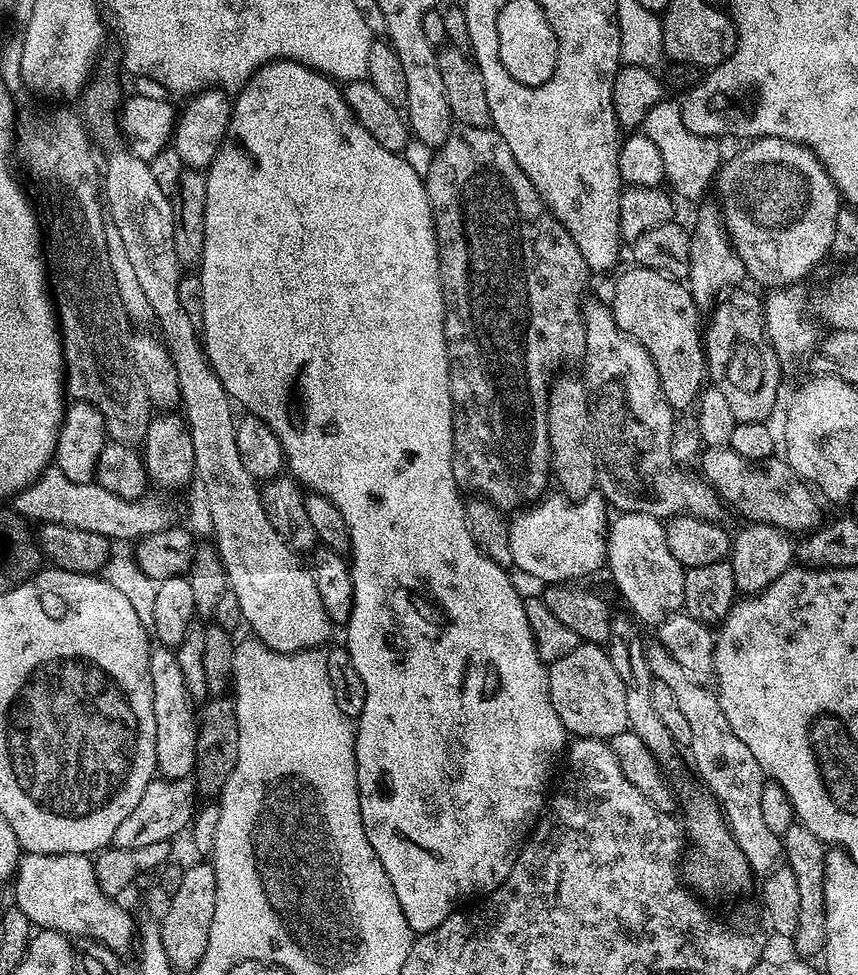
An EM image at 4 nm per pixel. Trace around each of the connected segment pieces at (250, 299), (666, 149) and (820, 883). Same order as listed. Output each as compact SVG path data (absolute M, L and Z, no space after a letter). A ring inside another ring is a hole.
M276 60L276 61L275 61L275 62L273 62L273 64L263 64L263 66L262 66L262 67L261 67L261 68L260 68L260 69L259 69L259 70L258 70L258 71L256 71L256 73L254 73L254 75L253 75L253 76L251 76L251 78L249 78L249 80L247 80L247 81L246 81L246 82L245 82L245 83L244 83L244 87L243 87L243 88L241 88L241 89L239 89L239 91L237 91L237 92L236 92L236 93L235 93L235 96L234 96L234 103L233 103L233 105L232 105L232 117L231 117L231 118L230 118L230 126L229 126L229 127L228 127L228 129L227 129L227 130L226 130L226 134L225 134L225 135L224 135L224 141L223 141L223 142L222 142L222 146L221 146L221 147L220 147L220 148L219 148L219 149L218 149L218 150L217 150L217 152L216 152L216 156L215 156L215 157L214 157L214 158L213 158L213 160L212 160L212 162L211 162L211 164L209 164L209 165L208 165L208 167L207 167L207 169L206 169L206 175L207 175L207 177L208 177L208 185L207 185L207 186L206 186L206 226L205 226L205 227L204 227L204 256L203 256L203 257L202 257L202 259L200 259L200 261L198 261L198 268L200 268L200 269L198 269L198 275L199 275L199 278L200 278L200 297L201 297L201 298L202 298L202 310L203 310L203 311L204 311L204 315L203 315L203 317L202 317L202 323L204 323L204 328L203 328L203 324L202 324L202 343L203 343L203 346L204 346L204 352L205 352L205 354L206 354L206 355L207 355L207 356L208 356L208 360L209 360L209 361L210 361L210 362L211 362L211 363L212 363L212 368L213 368L213 369L214 369L214 371L216 371L216 373L217 373L217 374L218 374L218 378L219 378L219 379L220 379L220 381L221 381L221 382L222 382L222 386L223 386L223 387L224 387L224 389L226 389L226 391L227 391L227 392L228 392L228 395L229 395L229 397L231 397L231 399L232 399L232 400L233 400L233 401L235 401L235 403L236 403L236 404L237 404L237 405L239 405L239 407L240 407L240 404L241 404L241 406L242 406L242 407L244 407L244 409L243 409L243 411L244 411L244 412L245 412L245 413L248 413L248 414L251 414L251 415L254 415L254 416L257 416L257 417L258 417L258 418L262 418L262 422L266 422L266 426L270 426L270 430L274 430L274 434L275 434L275 435L276 435L276 437L278 437L278 438L279 438L279 439L280 439L280 441L281 441L281 442L282 442L282 450L283 450L283 451L284 451L284 458L285 458L285 461L286 461L286 468L287 468L287 471L288 471L288 472L289 472L289 473L291 473L291 475L292 475L292 476L293 476L293 477L295 477L295 479L296 479L296 480L297 480L297 481L299 481L299 483L300 483L300 484L301 484L301 485L303 485L303 487L304 487L304 488L305 488L305 489L308 489L308 490L311 490L311 491L312 491L312 492L313 492L313 493L315 493L315 495L317 495L317 496L325 496L325 497L326 497L326 498L330 498L330 502L334 502L334 506L338 506L338 510L342 510L342 518L346 518L346 526L347 526L347 527L348 527L348 538L349 538L349 541L350 541L350 553L351 553L351 552L352 552L352 556L351 556L351 555L350 555L350 567L351 567L351 569L352 569L352 581L353 581L353 582L354 582L354 602L353 602L353 603L352 603L352 613L351 613L351 614L350 614L350 618L349 618L349 619L348 619L348 623L347 623L347 625L346 625L346 631L348 631L348 641L346 641L346 647L347 647L347 649L348 649L348 652L349 652L349 654L350 654L350 658L351 658L351 659L352 659L352 660L353 660L353 664L354 664L354 668L355 668L355 669L356 669L356 670L358 670L358 674L360 674L360 675L361 675L361 678L362 678L362 682L364 682L364 683L365 683L365 708L364 708L364 709L363 709L363 710L362 710L362 712L361 712L361 714L360 714L360 716L359 716L359 717L358 717L358 719L357 719L357 720L356 720L356 721L355 721L355 724L354 724L354 727L355 727L355 730L356 730L356 769L357 769L357 770L358 770L358 786L359 786L359 787L360 787L360 809L361 809L361 810L362 810L362 826L363 826L363 827L364 827L364 829L365 829L365 830L366 830L366 838L367 838L367 839L368 839L368 841L369 841L369 842L370 842L370 846L374 846L374 854L378 854L378 862L382 862L382 870L386 870L386 874L387 874L387 875L388 875L388 877L389 877L389 878L390 878L390 882L391 882L391 883L392 883L392 885L393 885L393 886L394 886L394 894L395 894L395 895L396 895L396 897L397 897L397 898L398 898L398 902L399 902L399 903L400 903L400 905L401 905L401 906L402 906L402 914L406 914L406 922L407 922L407 923L408 923L408 925L409 925L409 926L410 926L410 927L412 927L412 931L413 931L413 933L416 933L416 934L419 934L419 933L422 933L422 932L429 932L429 931L430 931L430 930L434 930L434 929L435 929L435 928L436 928L436 927L437 927L437 926L439 926L439 925L440 925L440 923L442 923L442 922L443 922L443 921L444 921L444 920L447 920L447 919L449 919L449 917L451 917L451 915L452 915L452 913L453 913L453 912L455 912L455 911L457 911L457 908L458 908L458 905L459 905L459 904L456 904L456 903L458 903L458 902L459 902L459 900L462 900L462 899L464 899L464 898L465 898L465 897L466 897L466 896L474 896L474 898L476 898L476 897L479 897L479 896L480 896L480 894L481 894L481 893L482 893L482 892L483 892L483 891L484 891L484 888L493 888L493 887L496 887L496 884L499 884L499 883L500 883L500 880L503 880L503 878L504 878L504 873L505 873L505 872L508 872L508 868L509 868L509 864L511 864L511 863L512 863L512 854L513 854L513 848L522 848L522 845L523 845L523 843L524 843L524 841L525 841L525 840L527 840L527 839L528 839L528 837L529 837L529 835L530 835L530 833L531 833L531 831L532 831L532 829L533 829L533 828L535 828L535 827L536 827L536 823L537 823L537 821L538 821L538 820L539 820L539 819L540 819L540 817L541 817L541 815L542 815L542 809L543 809L543 808L544 808L544 807L545 807L545 804L546 804L546 797L547 797L547 796L548 796L548 795L549 795L549 792L548 792L548 779L550 779L550 778L551 778L551 776L552 776L552 767L554 767L554 766L555 766L555 764L556 764L556 759L558 759L558 758L559 758L559 756L560 756L560 759L561 759L561 756L562 756L562 753L563 753L563 752L564 752L564 751L565 751L565 748L566 748L566 733L565 733L565 731L564 731L564 727L563 727L563 726L562 726L562 722L561 722L561 721L560 721L560 719L559 719L559 718L558 718L558 714L557 714L557 713L556 713L556 711L555 711L555 710L554 710L554 706L553 706L553 705L552 705L552 699L550 699L550 697L548 697L548 670L547 670L547 667L546 667L546 665L545 665L545 663L544 663L544 661L543 661L543 660L541 660L541 658L540 658L540 655L539 655L539 654L538 654L538 650L537 650L537 649L536 649L536 643L535 643L535 642L534 642L534 634L533 634L533 633L532 633L532 631L531 631L531 630L530 630L530 622L529 622L529 621L528 621L528 619L527 619L527 618L526 618L526 610L525 610L525 609L524 609L524 602L525 602L525 597L524 597L524 596L523 596L523 595L521 595L521 596L520 596L520 592L519 592L519 590L518 590L518 589L516 589L516 588L515 588L515 586L514 586L514 585L512 585L512 580L511 580L511 578L510 578L510 577L508 577L508 576L507 576L507 574L506 574L506 573L504 573L504 568L503 568L503 566L502 566L502 565L500 565L500 564L495 564L495 562L494 562L494 561L492 561L492 560L491 560L491 558L490 558L490 557L488 557L488 556L487 556L487 554L486 554L486 553L484 553L484 552L483 552L483 550L482 550L482 549L480 549L480 548L479 548L479 546L478 546L478 545L476 545L476 544L479 544L479 543L478 543L478 540L477 540L477 537L475 537L475 536L473 536L473 535L472 535L472 532L471 532L471 531L470 531L470 530L469 530L469 529L468 529L468 519L467 519L467 518L466 518L466 514L465 514L465 513L464 513L464 505L465 505L465 501L464 501L464 500L463 500L463 499L461 499L461 500L460 500L460 496L461 496L461 497L462 497L462 492L461 492L461 489L459 489L459 488L457 488L457 486L456 486L456 479L455 479L455 478L454 478L454 466L453 466L453 465L452 465L452 458L453 458L453 455L454 455L454 453L453 453L453 450L452 450L452 399L451 399L451 398L450 398L450 374L449 374L449 373L448 373L448 339L447 339L447 338L446 338L446 334L445 334L445 333L444 333L444 300L443 300L443 290L442 290L442 282L441 282L441 281L440 281L440 266L439 266L439 250L438 250L438 246L437 246L437 245L436 245L436 234L435 234L435 222L433 222L433 220L432 220L432 207L431 207L431 206L430 206L430 202L429 202L429 201L428 201L428 192L427 192L427 190L426 190L426 188L425 188L425 177L423 177L423 176L419 176L419 175L418 175L418 174L416 174L416 173L415 173L415 172L414 172L414 169L413 169L413 167L412 167L412 166L410 166L410 164L409 164L409 163L408 163L408 162L407 162L407 160L405 160L405 159L404 159L404 157L403 157L403 155L401 155L401 153L399 153L399 152L391 152L391 151L390 151L390 150L386 150L386 148L385 148L385 147L383 147L383 146L380 146L380 145L379 145L379 144L378 144L378 141L377 141L377 139L375 139L375 138L374 138L374 137L373 137L373 135L371 135L371 134L370 134L370 133L369 133L369 131L368 131L368 130L366 130L366 128L365 128L365 127L364 127L364 126L362 126L362 123L361 123L361 122L360 122L360 121L358 121L358 120L356 120L356 118L355 118L355 115L354 115L354 114L353 114L353 112L352 112L352 110L351 110L351 108L350 108L350 107L349 107L349 105L348 105L348 104L347 104L347 100L346 100L346 98L345 98L345 97L344 97L344 94L343 94L343 91L342 91L342 88L341 88L341 85L340 85L340 84L339 84L339 83L337 83L337 81L335 81L335 80L333 80L333 79L332 79L332 77L331 77L331 76L325 76L325 75L324 75L324 73L322 73L322 72L318 72L318 71L316 71L316 69L315 69L315 68L307 68L307 66L305 66L305 64L299 64L299 63L298 63L298 62L294 62L294 61L293 61L293 60Z
M670 98L665 99L651 108L643 122L642 132L652 140L662 156L665 179L667 185L671 186L669 189L676 196L678 194L684 198L698 198L707 188L709 191L722 163L722 155L720 156L720 150L716 144L718 142L715 139L686 129L680 104L670 100Z
M794 822L790 830L782 837L784 846L783 859L787 867L794 870L798 882L798 930L790 937L790 944L796 947L795 955L800 958L816 958L823 953L826 946L826 898L824 897L824 853L826 845L806 826Z

